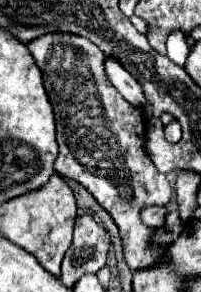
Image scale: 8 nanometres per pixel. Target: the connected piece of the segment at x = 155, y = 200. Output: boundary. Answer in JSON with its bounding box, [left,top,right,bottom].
[27,33,173,269]

